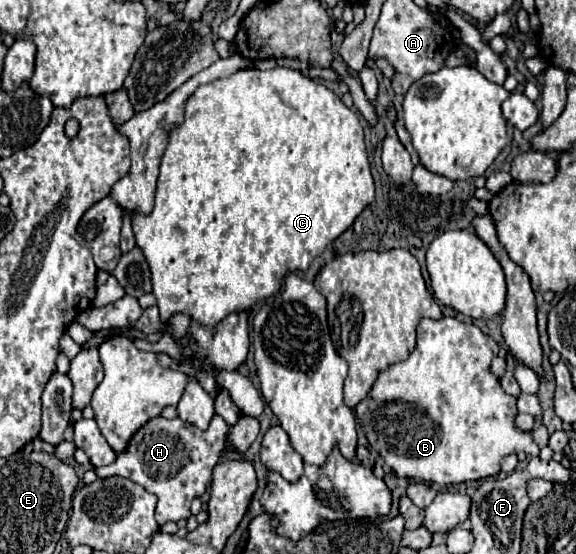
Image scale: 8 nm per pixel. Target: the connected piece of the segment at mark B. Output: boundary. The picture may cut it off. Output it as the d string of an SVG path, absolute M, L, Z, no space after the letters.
M423 318L419 322L417 346L411 356L383 370L369 396L355 408L369 444L399 478L459 484L497 474L499 462L507 454L523 450L529 456L539 456L539 446L533 442L531 434L517 430L513 424L517 414L515 398L501 388L499 380L489 370L497 352L499 344L489 334L483 334L475 324L465 324L457 318Z

